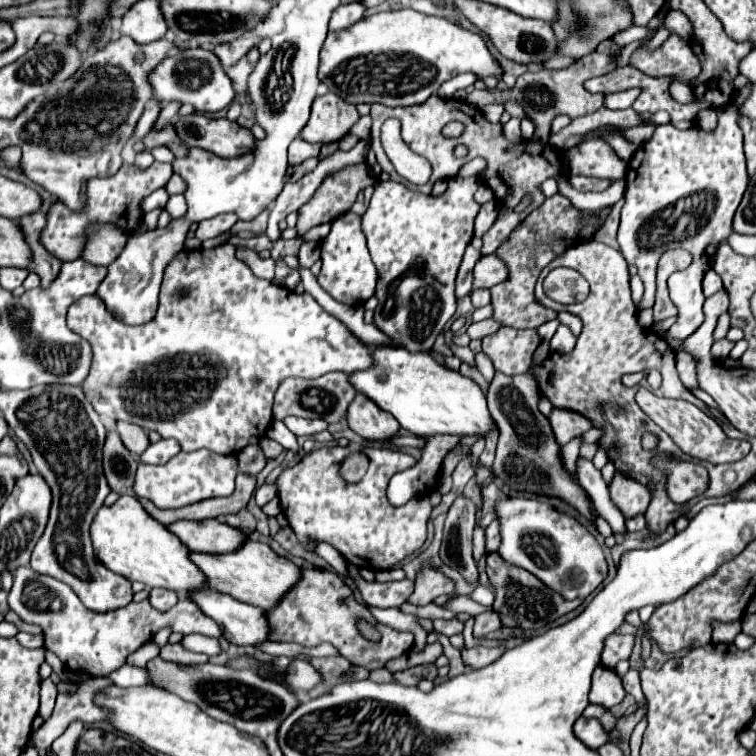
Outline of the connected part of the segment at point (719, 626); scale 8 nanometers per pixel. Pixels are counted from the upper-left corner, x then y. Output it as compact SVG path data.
M735 620L735 622L713 622L713 642L719 644L719 642L725 642L725 644L731 644L733 638L739 634L741 630L741 620Z

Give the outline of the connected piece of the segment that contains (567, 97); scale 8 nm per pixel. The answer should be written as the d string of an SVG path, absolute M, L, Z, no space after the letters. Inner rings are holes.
M593 52L593 54L587 54L585 58L579 58L575 64L571 64L569 68L563 68L563 70L525 72L523 76L517 78L515 88L511 88L509 92L499 92L497 88L491 90L491 92L489 90L473 90L467 96L467 102L473 104L475 108L483 108L485 104L491 104L491 102L505 104L507 100L517 100L525 108L525 112L529 114L533 124L535 124L533 140L545 144L549 140L549 130L551 130L553 116L567 114L567 116L575 118L575 116L585 116L585 114L597 112L603 106L603 94L591 94L591 92L587 92L583 88L583 84L585 84L585 80L593 78L593 76L603 76L613 68L615 68L615 58L613 56Z

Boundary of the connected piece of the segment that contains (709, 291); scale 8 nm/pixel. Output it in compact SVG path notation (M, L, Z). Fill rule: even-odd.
M709 270L705 276L703 276L703 294L709 298L713 296L717 290L723 288L723 282L719 278L719 274L715 274L713 270Z

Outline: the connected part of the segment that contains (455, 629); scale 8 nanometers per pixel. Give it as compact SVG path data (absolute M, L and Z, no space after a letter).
M433 620L433 628L435 628L435 632L439 632L447 638L463 632L463 624L459 620Z

